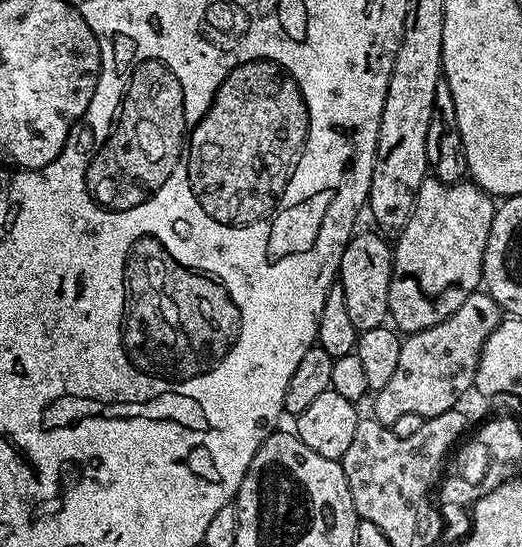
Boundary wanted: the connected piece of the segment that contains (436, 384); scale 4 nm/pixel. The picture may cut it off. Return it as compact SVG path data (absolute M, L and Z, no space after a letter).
M476 292L469 296L469 300L465 300L465 304L461 304L461 308L457 308L457 312L453 312L453 316L441 320L441 324L433 324L433 328L425 328L415 334L406 335L401 344L401 357L393 377L389 379L389 384L385 384L385 388L374 391L375 421L383 426L392 426L401 416L412 414L426 420L433 416L441 416L441 412L446 410L456 409L460 405L459 397L467 389L470 391L474 387L481 348L488 336L499 327L500 321L499 305L491 299L491 295L486 292Z

